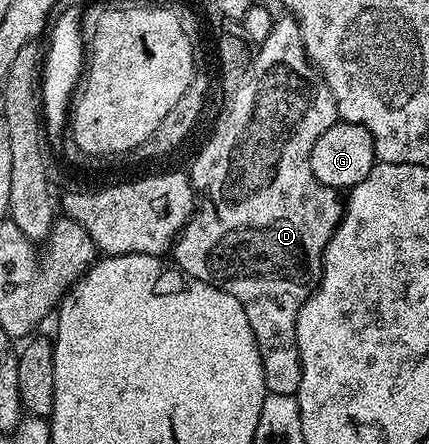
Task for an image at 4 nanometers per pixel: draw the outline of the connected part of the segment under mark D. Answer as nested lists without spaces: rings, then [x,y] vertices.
[[[276,18],[273,29],[269,29],[269,37],[265,37],[265,41],[258,44],[257,50],[254,52],[252,68],[249,71],[249,81],[246,82],[243,90],[239,91],[228,116],[220,116],[214,120],[216,121],[215,132],[211,131],[206,136],[205,142],[198,148],[195,155],[199,156],[192,161],[191,167],[189,166],[191,188],[195,190],[197,206],[195,212],[191,214],[191,220],[183,226],[179,238],[173,244],[173,256],[175,255],[173,263],[185,273],[189,273],[189,277],[197,277],[197,281],[205,281],[209,285],[229,293],[229,297],[237,297],[237,301],[241,301],[241,309],[245,309],[245,317],[249,317],[249,329],[253,329],[253,337],[259,346],[259,356],[268,392],[298,396],[301,385],[301,361],[297,349],[297,317],[301,313],[305,301],[315,293],[315,288],[320,286],[323,278],[323,254],[333,237],[333,233],[339,228],[345,203],[336,188],[327,187],[324,183],[319,183],[317,177],[313,177],[313,169],[311,168],[313,145],[317,145],[317,137],[321,137],[321,133],[325,133],[325,129],[329,129],[336,123],[337,112],[329,85],[323,80],[322,75],[309,65],[307,54],[303,52],[303,38],[298,22],[294,18],[286,18]]]

